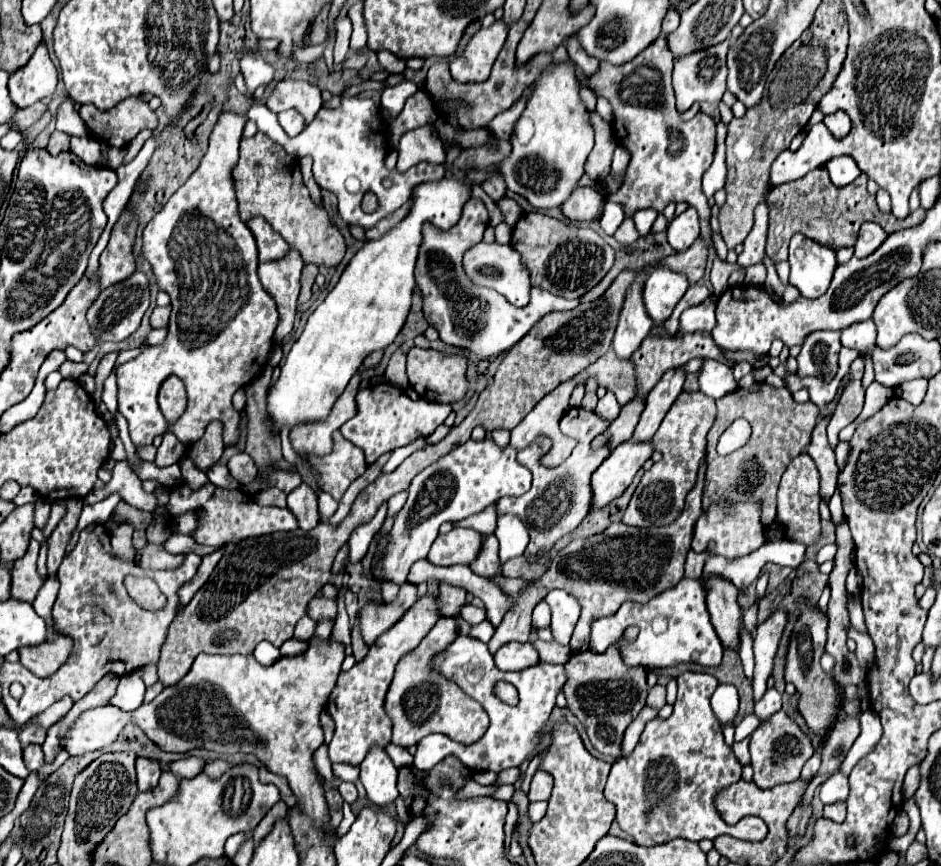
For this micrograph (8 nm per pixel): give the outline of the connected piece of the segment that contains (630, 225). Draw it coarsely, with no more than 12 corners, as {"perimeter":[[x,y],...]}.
{"perimeter":[[632,218],[618,226],[614,238],[620,244],[632,244],[638,234]]}

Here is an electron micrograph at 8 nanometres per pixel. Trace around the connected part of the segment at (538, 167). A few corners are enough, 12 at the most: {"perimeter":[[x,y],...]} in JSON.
{"perimeter":[[572,64],[542,72],[496,166],[534,208],[564,204],[594,146]]}

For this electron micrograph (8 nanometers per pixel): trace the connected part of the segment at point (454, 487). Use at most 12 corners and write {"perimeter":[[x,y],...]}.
{"perimeter":[[468,440],[412,480],[372,570],[406,582],[442,522],[456,524],[532,472],[514,448]]}

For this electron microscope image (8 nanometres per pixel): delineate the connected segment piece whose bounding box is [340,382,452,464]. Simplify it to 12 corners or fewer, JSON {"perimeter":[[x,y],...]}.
{"perimeter":[[388,382],[356,394],[346,440],[368,464],[432,434],[450,404],[420,398]]}

